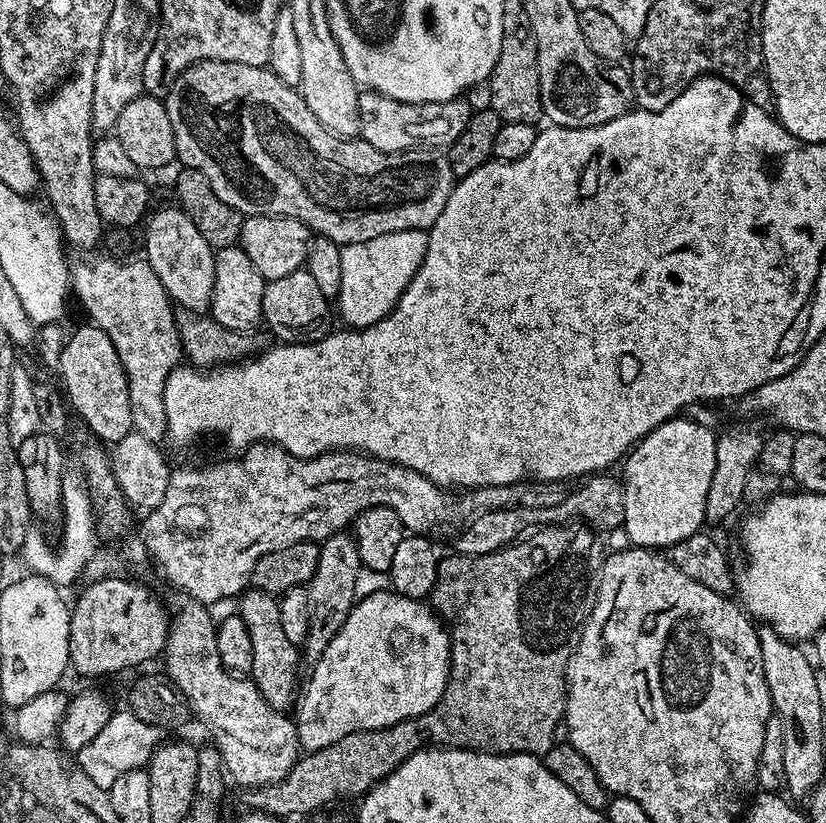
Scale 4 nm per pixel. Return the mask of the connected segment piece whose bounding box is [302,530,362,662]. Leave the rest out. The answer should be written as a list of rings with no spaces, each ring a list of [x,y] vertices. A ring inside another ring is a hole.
[[[341,530],[327,536],[320,544],[318,566],[306,585],[308,605],[310,606],[310,626],[308,627],[308,636],[302,645],[302,652],[307,659],[309,656],[309,661],[315,662],[319,659],[331,639],[338,634],[343,623],[346,622],[347,616],[358,600],[355,594],[355,582],[361,569],[355,535]]]

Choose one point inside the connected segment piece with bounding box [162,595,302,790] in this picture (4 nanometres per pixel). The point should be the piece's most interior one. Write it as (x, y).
(259, 746)

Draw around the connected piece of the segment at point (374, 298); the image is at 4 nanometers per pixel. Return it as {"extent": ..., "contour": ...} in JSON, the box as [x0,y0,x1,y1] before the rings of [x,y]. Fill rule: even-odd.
{"extent":[334,228,428,329],"contour":[[[411,228],[410,230],[398,230],[387,232],[378,238],[370,238],[366,242],[357,244],[345,244],[340,249],[341,254],[341,288],[334,299],[335,307],[338,309],[338,316],[345,320],[345,325],[353,329],[368,328],[371,324],[377,324],[382,318],[386,318],[394,310],[398,298],[406,290],[410,278],[422,266],[422,258],[428,249],[428,232],[422,228]]]}

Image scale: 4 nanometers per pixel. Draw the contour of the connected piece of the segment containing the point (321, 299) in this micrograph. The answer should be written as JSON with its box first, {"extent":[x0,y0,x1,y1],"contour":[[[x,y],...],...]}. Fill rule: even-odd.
{"extent":[260,270,334,344],"contour":[[[307,270],[286,274],[286,278],[267,281],[264,285],[264,293],[262,294],[262,310],[260,315],[263,323],[265,325],[268,323],[266,325],[267,331],[277,341],[285,344],[312,344],[315,340],[320,340],[323,336],[328,335],[330,331],[328,323],[331,322],[332,316],[334,320],[334,312],[330,307],[330,300],[323,296],[322,291],[318,288],[318,284],[314,282],[313,275]]]}

